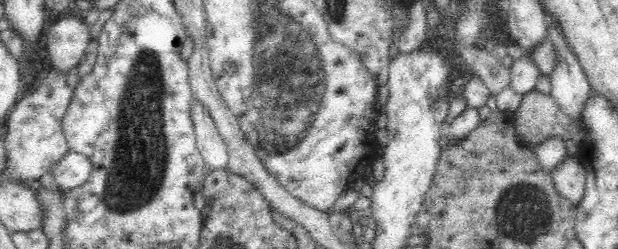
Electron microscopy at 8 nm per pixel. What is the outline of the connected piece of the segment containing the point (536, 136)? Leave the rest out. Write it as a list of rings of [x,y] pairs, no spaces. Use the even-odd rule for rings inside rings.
[[[537,90],[525,93],[515,111],[515,119],[513,119],[512,125],[518,138],[529,149],[535,150],[539,143],[549,139],[549,137],[559,137],[564,139],[569,156],[580,157],[584,153],[585,135],[583,134],[581,120],[573,121],[568,115],[565,115],[549,93],[543,94]]]

